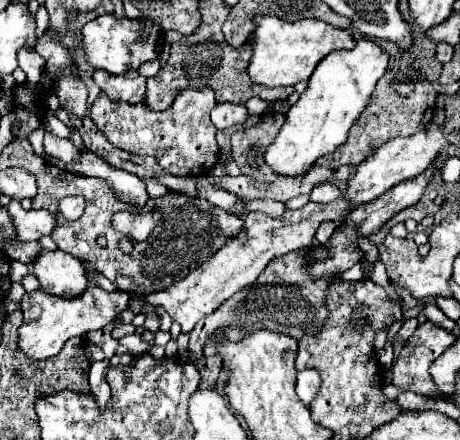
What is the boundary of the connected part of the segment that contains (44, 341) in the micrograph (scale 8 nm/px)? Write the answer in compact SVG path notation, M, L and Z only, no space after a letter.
M90 285L80 299L60 299L58 295L48 295L44 289L36 289L32 293L24 293L22 297L22 313L24 323L20 327L20 349L30 359L48 359L60 353L64 343L70 337L84 335L88 331L96 331L106 327L116 315L120 315L130 303L130 293L126 291L104 291L100 287Z

